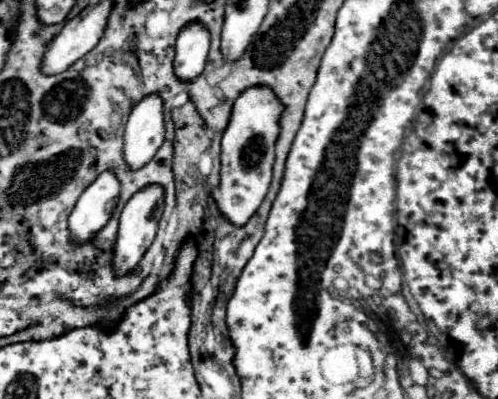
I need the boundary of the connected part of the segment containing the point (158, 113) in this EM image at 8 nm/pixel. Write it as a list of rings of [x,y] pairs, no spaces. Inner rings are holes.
[[[153,92],[151,96],[145,96],[143,100],[139,100],[139,104],[135,104],[127,120],[123,138],[125,138],[125,162],[129,164],[129,168],[137,170],[155,156],[159,146],[163,144],[163,100],[161,96],[155,96]]]

